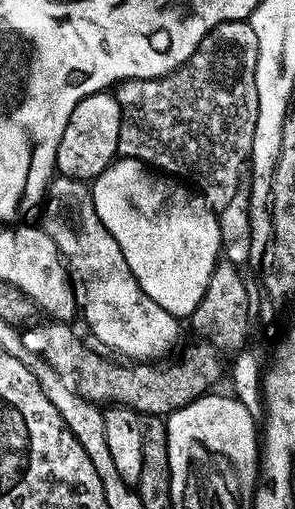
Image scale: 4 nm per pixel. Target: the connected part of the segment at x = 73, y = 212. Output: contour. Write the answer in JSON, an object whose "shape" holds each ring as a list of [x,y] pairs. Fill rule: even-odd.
{"shape":[[[64,176],[56,180],[57,186],[49,190],[39,226],[68,261],[70,258],[77,262],[81,258],[81,270],[89,277],[85,286],[85,322],[90,332],[103,345],[126,354],[121,355],[126,359],[164,359],[164,354],[177,342],[178,319],[171,312],[159,308],[159,304],[155,304],[155,300],[141,290],[139,280],[135,280],[123,256],[123,248],[119,248],[115,236],[107,232],[95,212],[90,187],[84,181]]]}

